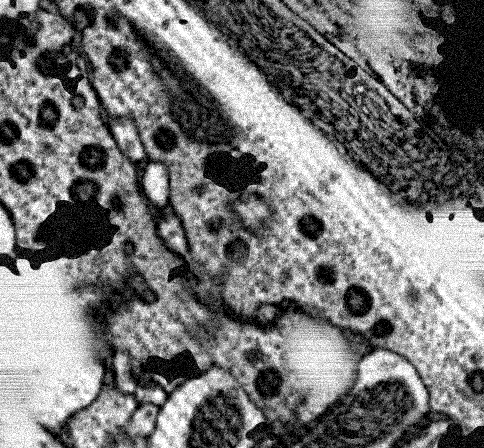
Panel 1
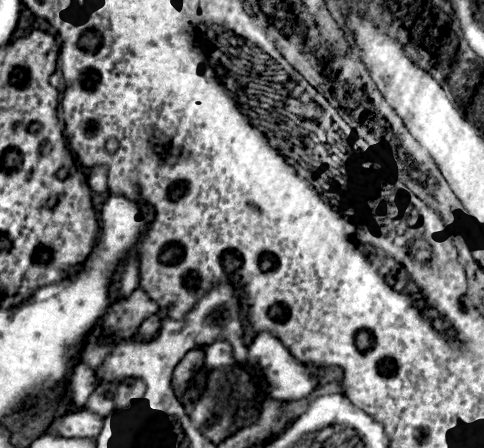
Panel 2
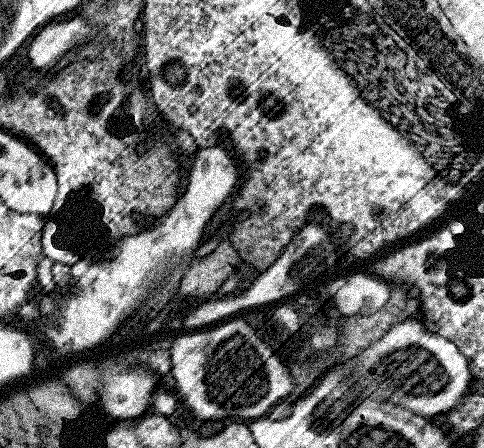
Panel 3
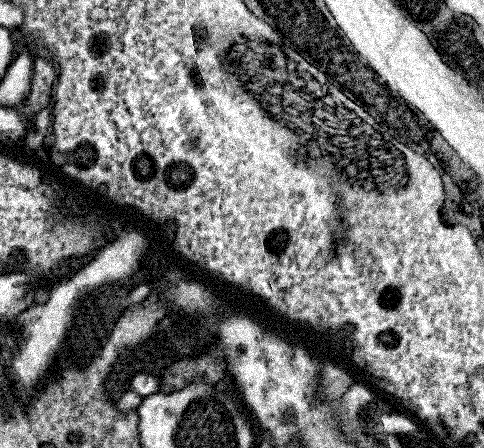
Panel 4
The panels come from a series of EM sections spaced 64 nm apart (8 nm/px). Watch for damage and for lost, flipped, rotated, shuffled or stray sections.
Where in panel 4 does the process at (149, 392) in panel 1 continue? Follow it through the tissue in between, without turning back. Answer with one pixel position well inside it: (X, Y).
(147, 385)

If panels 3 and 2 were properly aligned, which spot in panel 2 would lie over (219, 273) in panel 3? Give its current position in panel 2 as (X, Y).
(132, 323)

